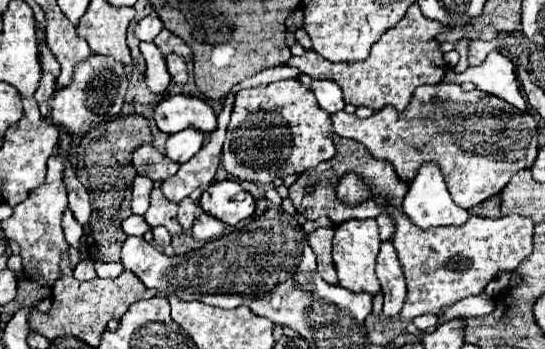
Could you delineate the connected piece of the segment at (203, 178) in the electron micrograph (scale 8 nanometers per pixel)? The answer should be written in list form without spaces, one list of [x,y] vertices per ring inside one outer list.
[[[229,97],[229,101],[225,101],[223,113],[217,117],[217,123],[219,123],[217,133],[211,133],[207,137],[205,145],[201,147],[201,151],[191,161],[181,165],[173,177],[169,177],[167,181],[161,183],[161,191],[165,193],[165,197],[169,201],[179,203],[181,199],[189,197],[189,193],[193,189],[207,187],[213,181],[217,165],[219,165],[219,157],[221,157],[221,145],[225,141],[225,129],[229,123],[231,107],[233,107],[233,97]]]

